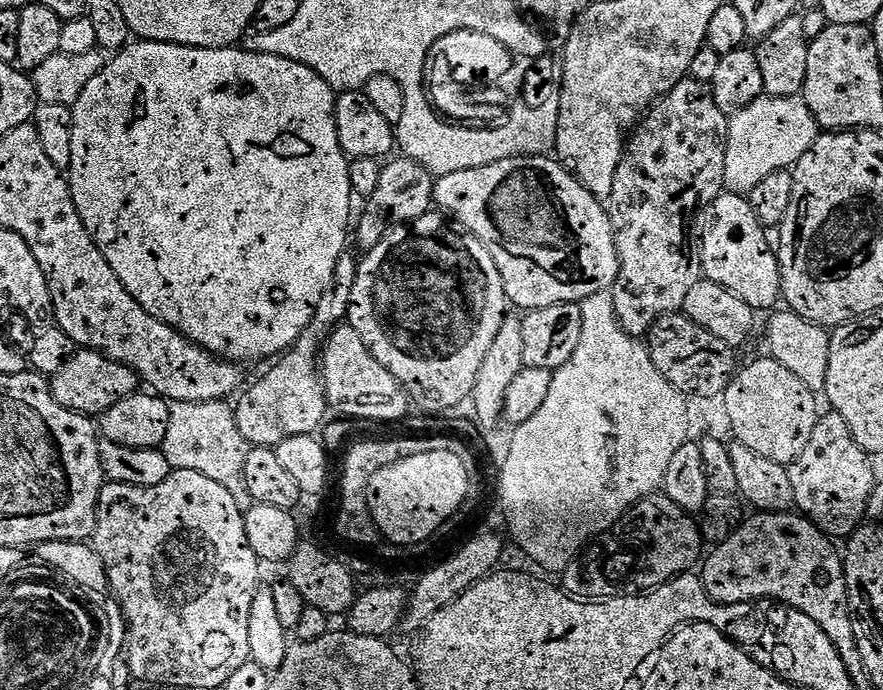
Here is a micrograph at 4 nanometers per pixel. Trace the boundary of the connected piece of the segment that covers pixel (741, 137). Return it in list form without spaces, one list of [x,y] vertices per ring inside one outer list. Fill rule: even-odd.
[[[803,95],[798,96],[759,96],[746,110],[738,110],[728,121],[728,141],[726,142],[726,174],[724,186],[729,192],[737,192],[747,196],[762,182],[762,178],[770,178],[770,174],[791,170],[796,163],[814,146],[814,142],[822,135],[820,125],[816,123],[814,114],[804,101]]]

